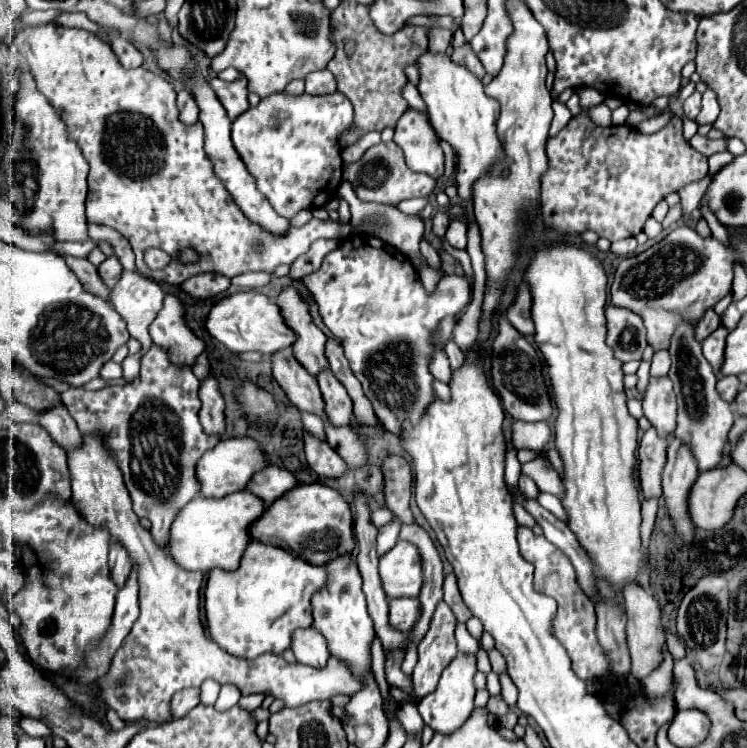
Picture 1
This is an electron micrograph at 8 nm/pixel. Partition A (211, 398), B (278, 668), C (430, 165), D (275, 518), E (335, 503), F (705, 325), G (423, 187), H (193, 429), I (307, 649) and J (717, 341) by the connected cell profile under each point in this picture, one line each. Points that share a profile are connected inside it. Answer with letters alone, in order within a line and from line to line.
A
B
C
D E
F
G
H
I
J

